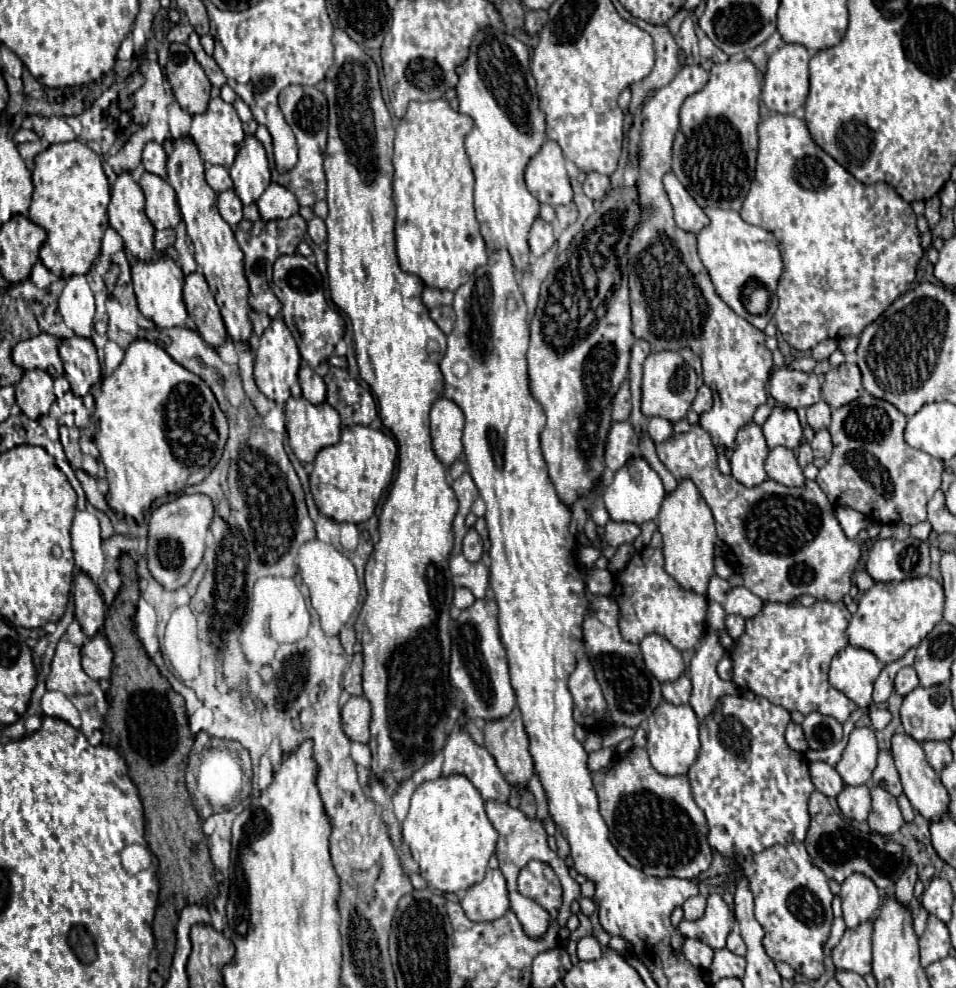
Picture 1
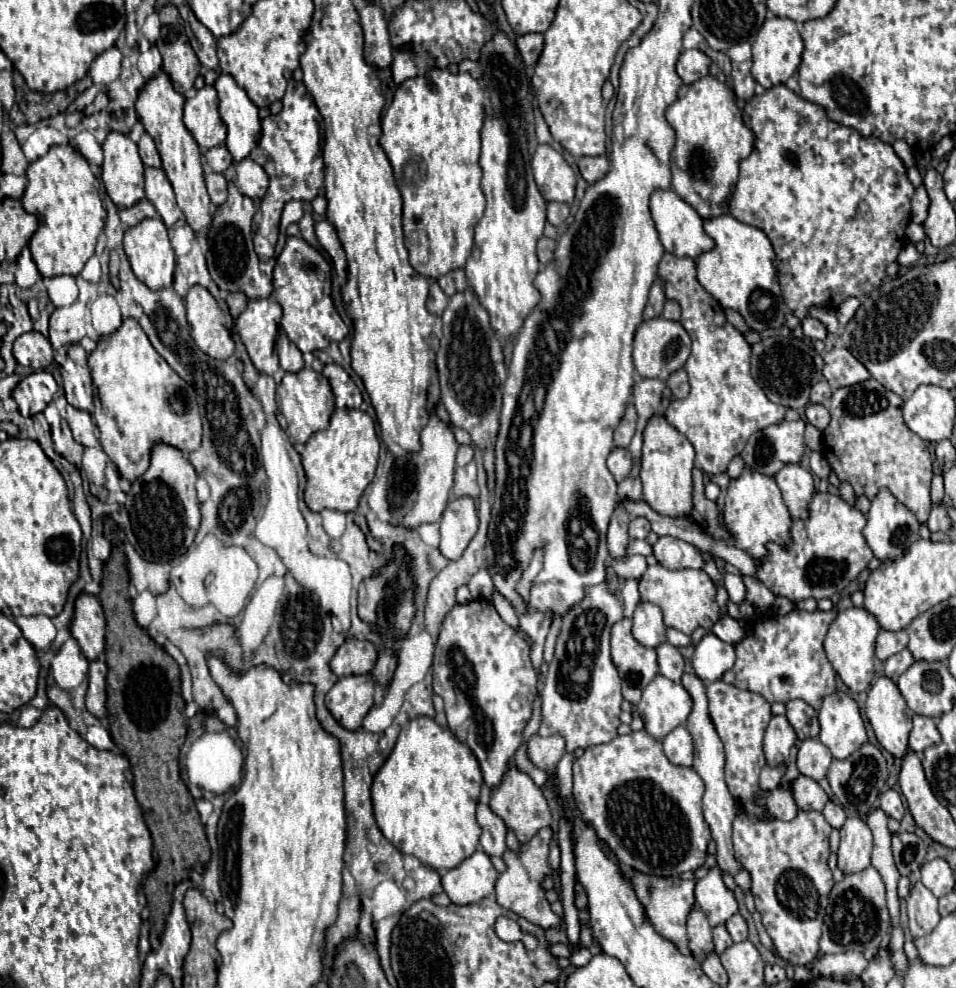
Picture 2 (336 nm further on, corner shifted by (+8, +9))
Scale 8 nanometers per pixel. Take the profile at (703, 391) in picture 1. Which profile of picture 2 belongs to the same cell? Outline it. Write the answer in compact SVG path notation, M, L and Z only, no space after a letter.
M685 370L673 372L667 378L665 384L671 388L671 392L673 392L675 398L687 398L687 394L689 394L689 378L687 378L687 372Z

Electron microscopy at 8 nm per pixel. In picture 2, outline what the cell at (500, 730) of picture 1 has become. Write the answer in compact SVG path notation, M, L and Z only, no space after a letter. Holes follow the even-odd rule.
M511 762L507 774L503 776L503 782L499 784L499 790L491 792L491 800L489 800L491 810L503 818L503 822L507 824L507 828L511 828L517 834L519 842L527 842L539 828L545 828L551 824L551 810L547 806L547 800L541 792L541 788L531 780L529 774L521 772L515 762ZM541 812L541 818L537 816Z

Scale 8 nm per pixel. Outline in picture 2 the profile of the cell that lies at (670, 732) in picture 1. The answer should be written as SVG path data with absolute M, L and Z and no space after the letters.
M657 674L643 690L643 698L635 708L645 722L645 730L655 740L663 740L677 726L687 722L691 712L691 696L681 684Z

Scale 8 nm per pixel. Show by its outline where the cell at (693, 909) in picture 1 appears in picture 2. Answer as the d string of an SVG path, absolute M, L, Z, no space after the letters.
M695 906L687 918L687 934L689 934L689 948L693 956L701 962L707 954L713 952L713 940L711 940L711 926L707 922L707 916Z

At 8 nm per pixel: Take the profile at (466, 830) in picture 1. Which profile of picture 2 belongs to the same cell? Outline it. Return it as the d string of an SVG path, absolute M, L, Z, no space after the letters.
M427 716L413 718L401 730L393 752L373 780L371 796L375 820L383 836L403 854L419 858L429 868L451 870L451 866L459 866L459 862L463 862L463 858L467 858L467 854L473 854L479 846L475 804L479 800L481 782L483 776L475 754L463 742L459 742L451 730L441 728L433 718Z

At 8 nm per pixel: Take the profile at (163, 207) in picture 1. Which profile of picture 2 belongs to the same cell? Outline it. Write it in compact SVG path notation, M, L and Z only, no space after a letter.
M145 168L145 194L159 212L165 226L173 226L183 216L181 208L175 202L173 188L161 168Z

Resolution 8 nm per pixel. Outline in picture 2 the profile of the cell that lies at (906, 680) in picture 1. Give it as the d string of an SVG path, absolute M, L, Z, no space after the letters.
M905 648L899 654L893 654L891 658L885 660L885 676L891 678L893 682L915 662L915 658L911 656L911 652Z

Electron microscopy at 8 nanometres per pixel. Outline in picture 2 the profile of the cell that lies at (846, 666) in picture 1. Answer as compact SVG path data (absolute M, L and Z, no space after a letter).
M849 608L845 612L839 612L829 626L829 632L823 640L823 648L827 660L831 662L831 666L851 692L863 692L871 686L877 634L879 634L879 624L865 608Z

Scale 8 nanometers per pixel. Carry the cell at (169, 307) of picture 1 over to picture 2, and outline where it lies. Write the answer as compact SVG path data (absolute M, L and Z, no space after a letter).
M161 218L143 220L137 226L129 228L123 238L125 254L129 258L133 274L149 288L149 290L163 290L173 284L173 272L175 272L175 254L167 238L167 228Z

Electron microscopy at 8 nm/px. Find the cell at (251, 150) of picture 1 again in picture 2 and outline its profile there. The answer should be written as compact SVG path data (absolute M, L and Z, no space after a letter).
M221 74L217 78L215 90L219 92L221 120L227 126L225 146L231 152L233 160L241 162L259 142L261 122L257 106L249 100L247 92L239 88L237 82L227 74Z

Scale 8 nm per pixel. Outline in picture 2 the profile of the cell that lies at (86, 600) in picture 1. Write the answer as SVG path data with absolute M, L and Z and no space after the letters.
M85 592L77 596L71 634L79 642L81 652L89 660L99 658L105 646L105 616L97 596L91 596Z

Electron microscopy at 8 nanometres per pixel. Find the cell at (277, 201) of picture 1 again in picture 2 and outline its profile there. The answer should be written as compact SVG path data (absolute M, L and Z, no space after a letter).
M245 158L237 164L235 184L249 198L263 198L263 194L267 192L267 174L257 162L253 162L251 158Z

